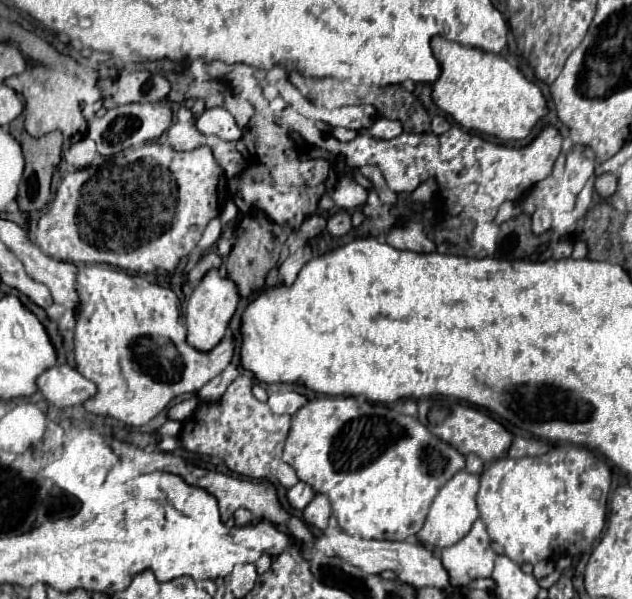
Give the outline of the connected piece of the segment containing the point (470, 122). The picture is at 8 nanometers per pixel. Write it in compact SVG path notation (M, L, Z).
M434 38L432 48L442 64L440 78L432 84L432 98L440 110L466 130L496 136L502 142L524 140L534 126L548 116L548 102L536 82L530 82L504 56L466 48L458 42Z

